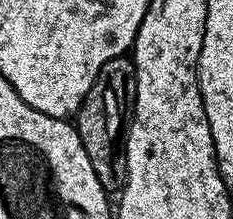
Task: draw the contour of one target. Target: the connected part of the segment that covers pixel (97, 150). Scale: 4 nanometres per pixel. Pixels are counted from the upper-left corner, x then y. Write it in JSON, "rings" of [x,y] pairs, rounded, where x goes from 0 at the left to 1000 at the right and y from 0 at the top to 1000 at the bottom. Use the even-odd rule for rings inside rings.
{"rings":[[[532,247],[451,283],[382,411],[365,429],[313,562],[339,603],[348,667],[399,740],[416,831],[468,886],[528,872],[545,826],[545,598],[562,571],[562,525],[579,516],[579,283]]]}

